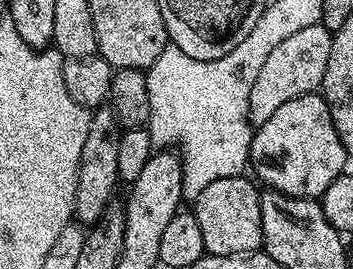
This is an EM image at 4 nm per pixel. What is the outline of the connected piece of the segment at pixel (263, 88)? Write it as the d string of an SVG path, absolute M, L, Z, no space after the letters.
M320 23L314 25L302 24L295 35L283 39L271 55L267 55L263 67L259 67L259 75L255 84L251 86L249 100L249 120L254 126L267 123L283 103L291 103L291 99L299 99L299 95L307 95L320 90L323 75L327 71L327 59L331 59L331 43L333 33L329 32Z

